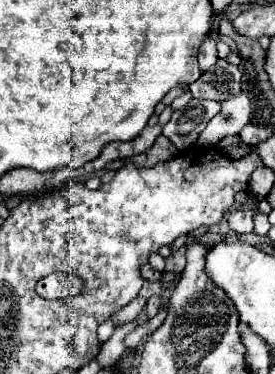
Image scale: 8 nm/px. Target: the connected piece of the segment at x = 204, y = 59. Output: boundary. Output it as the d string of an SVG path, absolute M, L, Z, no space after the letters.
M207 39L207 41L201 43L199 55L197 55L201 71L207 71L207 69L211 69L211 67L217 63L217 47L215 47L215 45L217 45L217 43L215 43L213 39Z

